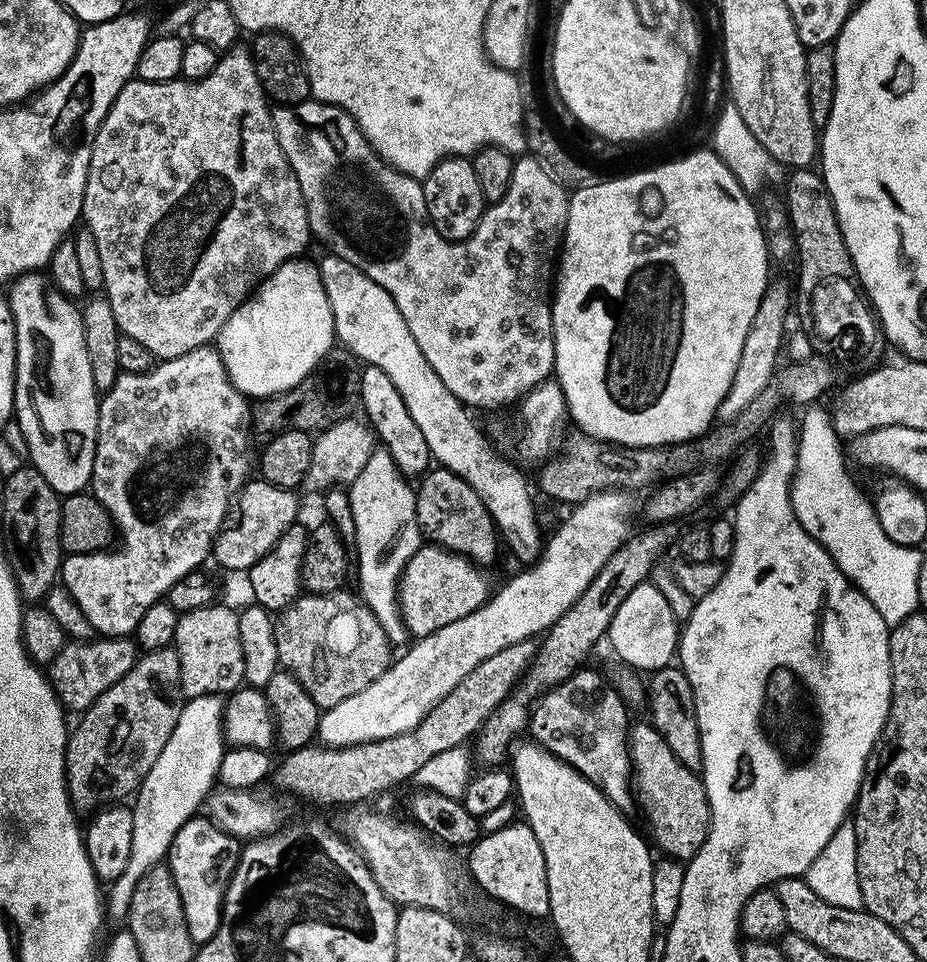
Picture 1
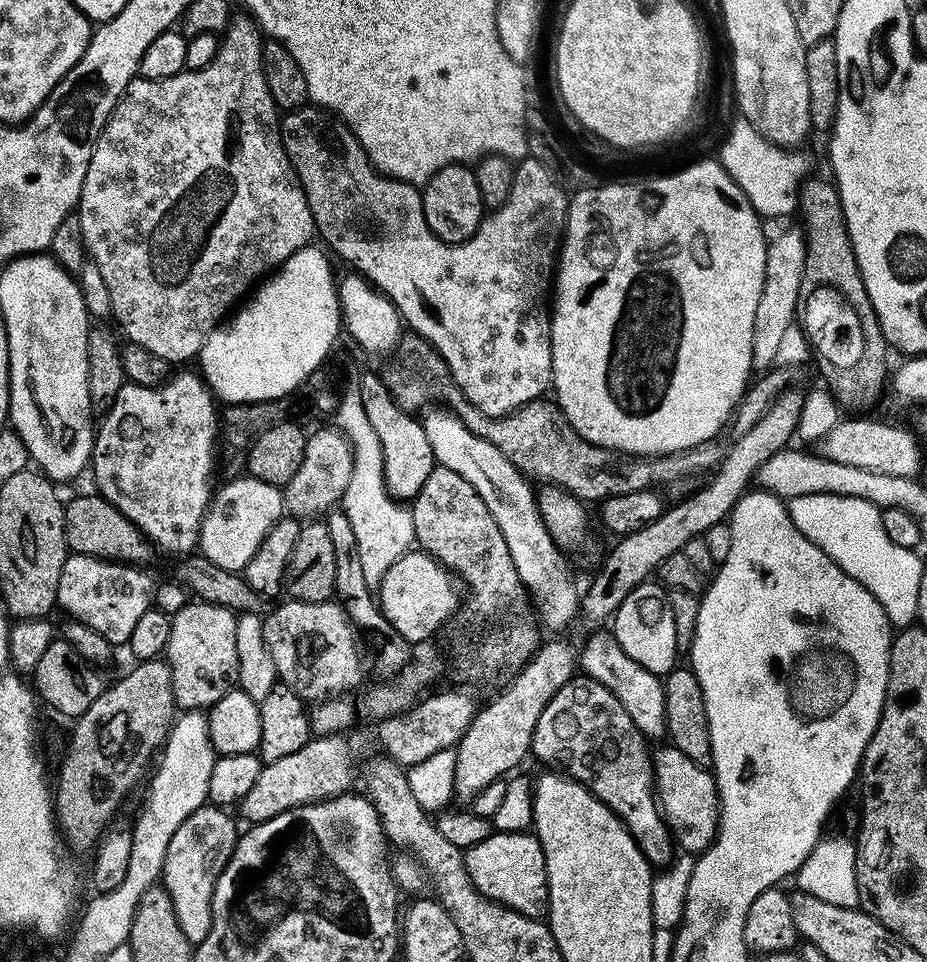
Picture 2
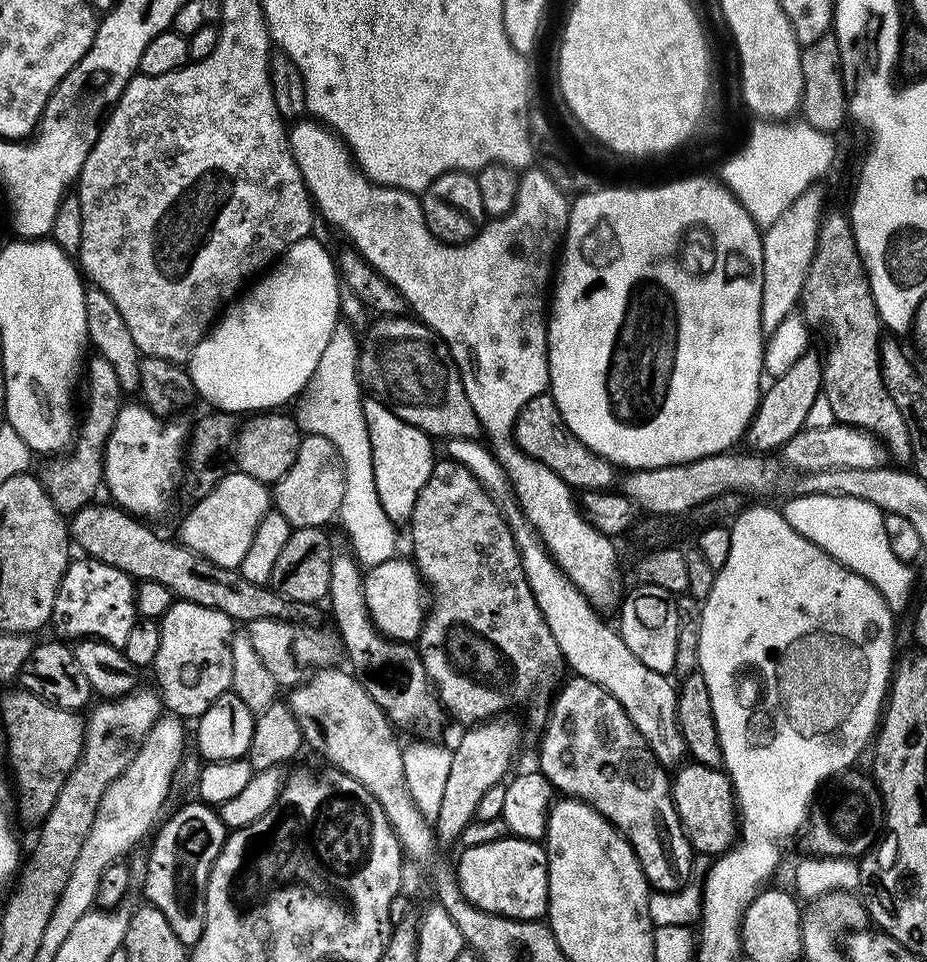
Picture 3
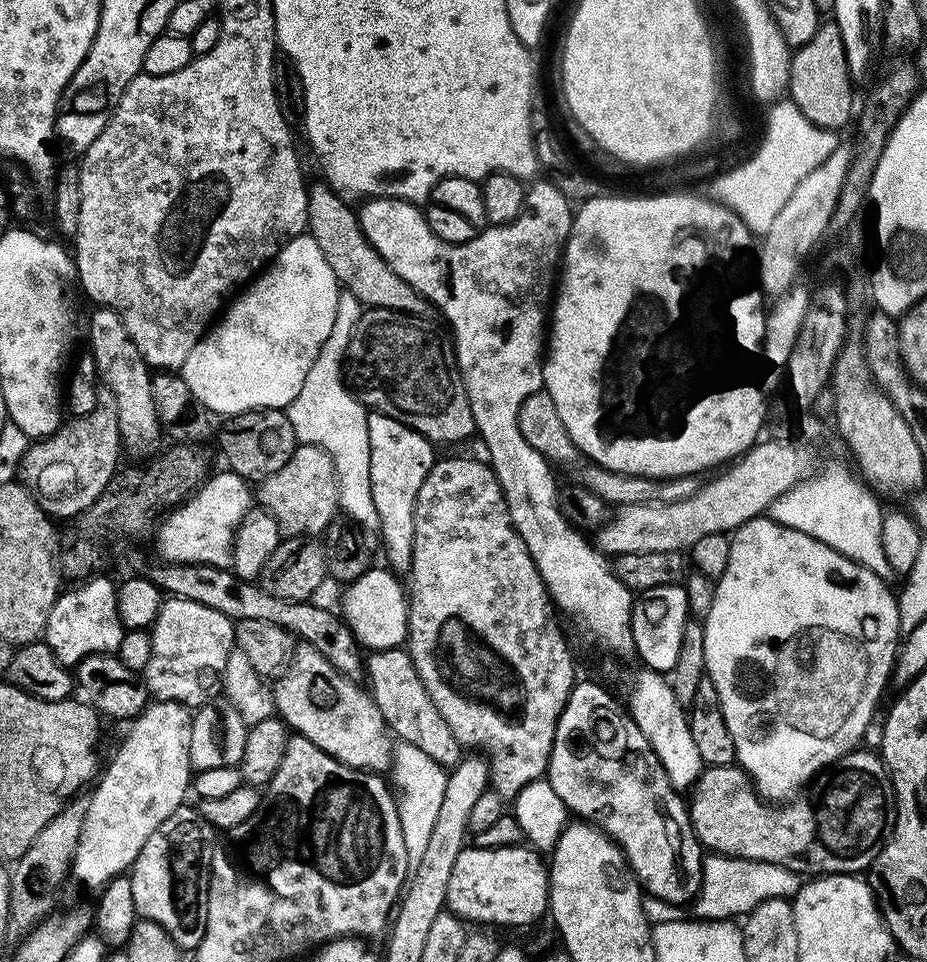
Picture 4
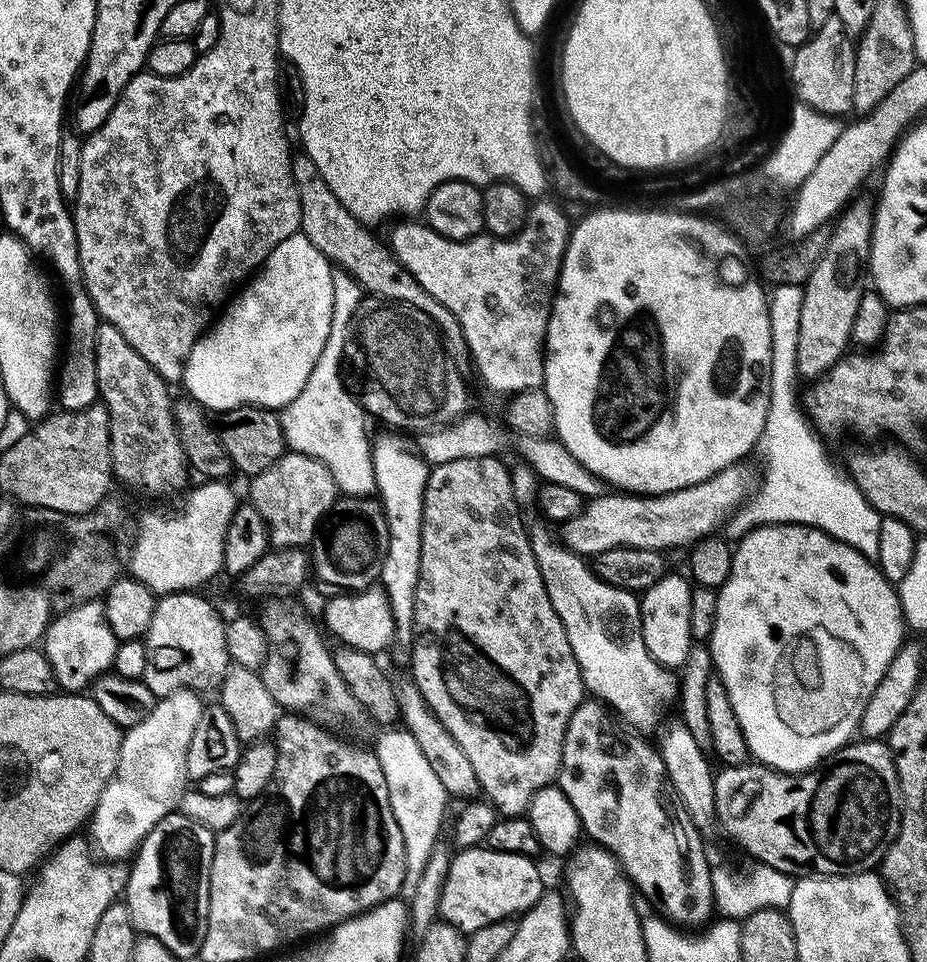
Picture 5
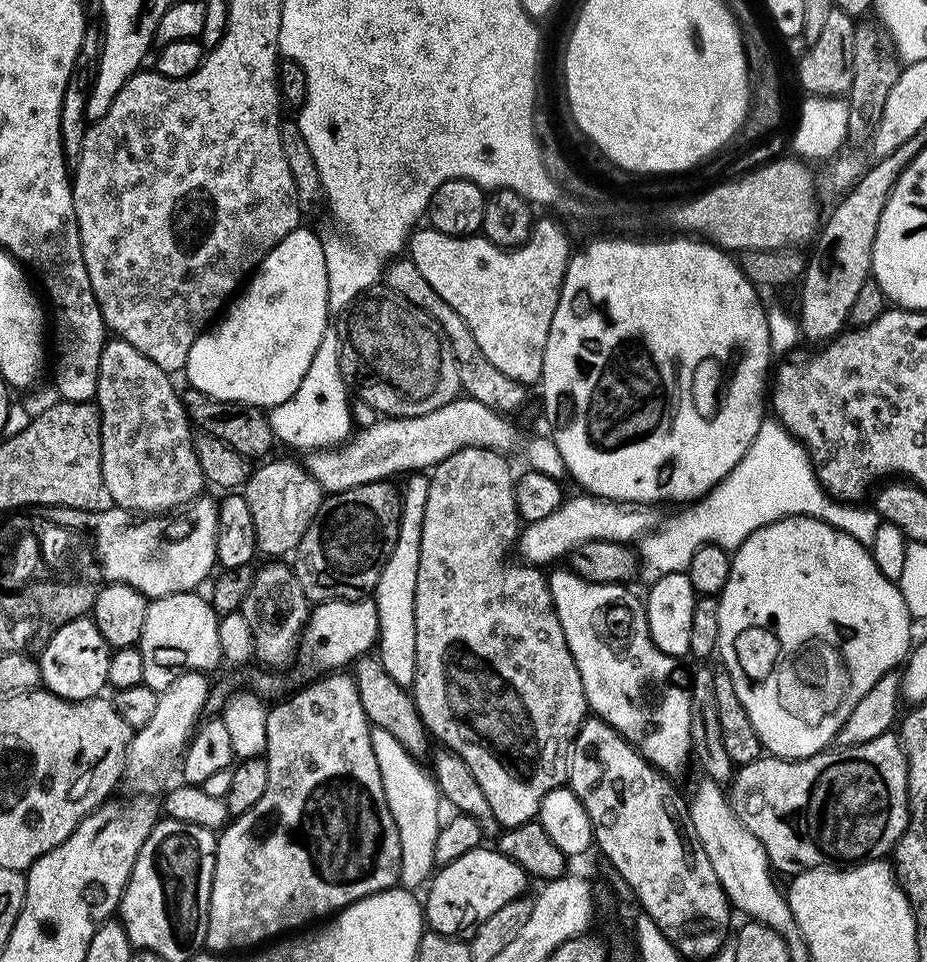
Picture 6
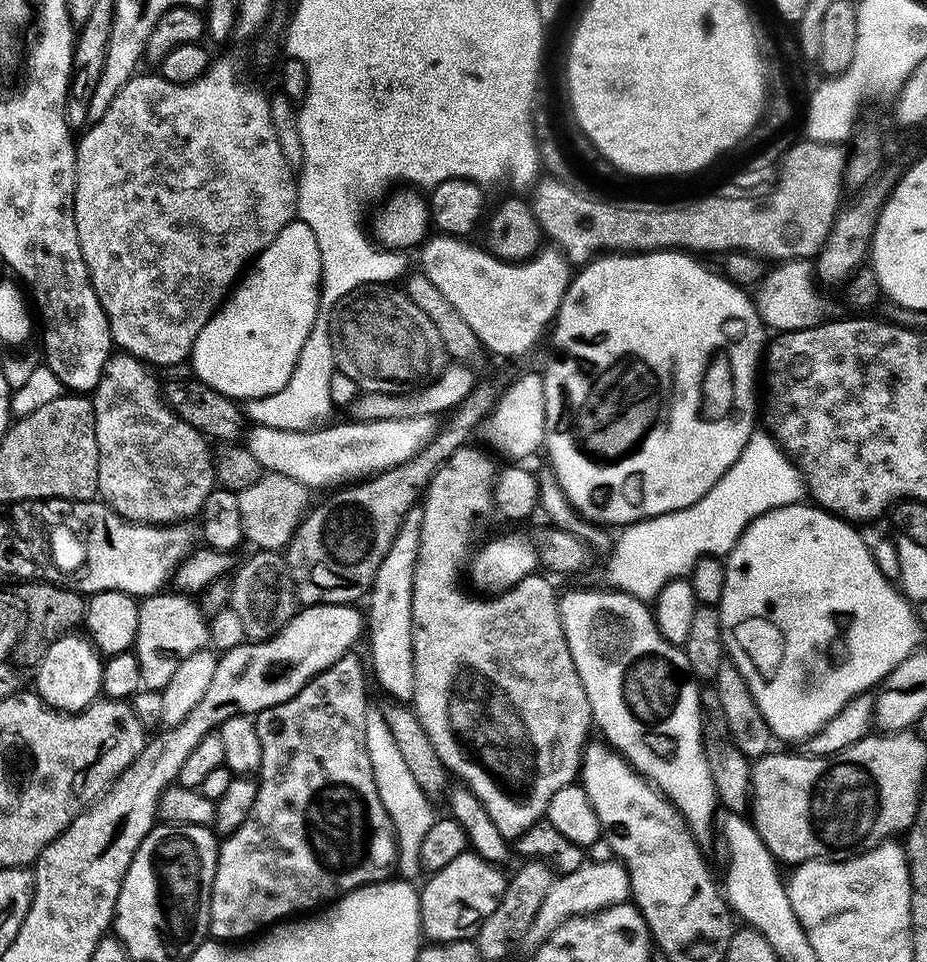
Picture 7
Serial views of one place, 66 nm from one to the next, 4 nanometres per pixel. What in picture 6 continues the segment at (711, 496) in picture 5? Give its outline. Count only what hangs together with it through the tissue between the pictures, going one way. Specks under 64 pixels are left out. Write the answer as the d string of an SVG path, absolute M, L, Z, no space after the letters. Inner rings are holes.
M569 495L554 514L533 524L524 524L518 541L518 552L532 566L545 566L551 560L567 557L579 544L591 540L618 540L636 542L657 527L660 516L655 507L635 504L618 504L615 500L600 500L596 496ZM656 524L656 525L655 525ZM633 540L633 541L632 541Z

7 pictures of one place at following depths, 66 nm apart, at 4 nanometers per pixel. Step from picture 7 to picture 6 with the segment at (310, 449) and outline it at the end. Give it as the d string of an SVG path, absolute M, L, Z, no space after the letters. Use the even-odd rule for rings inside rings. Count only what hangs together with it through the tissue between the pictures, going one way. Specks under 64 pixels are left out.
M457 398L446 406L421 416L380 418L377 424L355 433L335 450L312 450L307 453L306 467L325 493L337 493L360 487L376 480L387 481L399 472L412 474L417 470L431 470L450 454L463 448L489 448L495 452L512 454L524 440L507 415L469 398Z

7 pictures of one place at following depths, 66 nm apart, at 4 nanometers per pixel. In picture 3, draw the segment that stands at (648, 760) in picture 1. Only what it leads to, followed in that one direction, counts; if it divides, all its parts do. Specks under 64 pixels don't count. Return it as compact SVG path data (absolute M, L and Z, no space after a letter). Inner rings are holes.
M695 762L685 763L675 772L670 780L672 801L678 810L686 838L692 844L693 853L715 858L721 852L728 851L738 840L738 809L736 796L732 793L732 780L727 772Z

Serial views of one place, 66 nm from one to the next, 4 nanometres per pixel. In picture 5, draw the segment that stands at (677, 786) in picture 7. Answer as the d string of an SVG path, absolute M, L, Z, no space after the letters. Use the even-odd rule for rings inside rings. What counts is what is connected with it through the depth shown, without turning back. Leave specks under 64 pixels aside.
M539 523L528 528L528 540L532 543L532 553L540 567L546 594L550 594L554 610L558 618L562 618L562 626L566 626L566 638L570 638L574 658L578 658L585 689L615 712L629 728L641 734L648 734L648 731L659 722L664 704L677 703L678 676L673 669L663 668L652 657L650 650L646 650L646 642L642 638L639 599L631 592L618 586L610 586L598 579L585 557L565 548L557 537L555 540L551 532L553 529L547 523Z

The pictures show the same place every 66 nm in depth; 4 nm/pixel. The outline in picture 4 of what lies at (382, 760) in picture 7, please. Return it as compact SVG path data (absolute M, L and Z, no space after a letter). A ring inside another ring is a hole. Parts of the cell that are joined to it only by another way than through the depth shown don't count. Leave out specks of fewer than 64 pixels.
M400 742L392 750L390 780L394 785L396 809L400 815L402 838L406 842L406 850L413 861L418 861L426 850L430 833L434 830L434 822L438 819L438 810L442 806L442 794L446 794L448 772L438 762L434 762L434 758L422 754L418 746Z

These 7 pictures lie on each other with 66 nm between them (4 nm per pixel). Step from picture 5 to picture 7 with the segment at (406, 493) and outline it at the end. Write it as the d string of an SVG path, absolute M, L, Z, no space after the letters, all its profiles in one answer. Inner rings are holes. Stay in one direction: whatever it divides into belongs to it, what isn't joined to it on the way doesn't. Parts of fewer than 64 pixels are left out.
M413 506L405 517L393 544L378 567L367 593L366 640L372 655L370 672L376 675L382 691L396 702L411 701L414 694L414 642L412 641L412 583L420 545L421 509Z

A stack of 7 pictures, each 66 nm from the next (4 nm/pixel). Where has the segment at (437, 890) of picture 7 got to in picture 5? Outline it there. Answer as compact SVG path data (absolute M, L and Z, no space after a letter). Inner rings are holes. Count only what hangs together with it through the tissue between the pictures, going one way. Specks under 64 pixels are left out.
M487 846L457 851L453 855L450 870L446 874L446 886L442 886L439 919L458 930L462 930L465 934L471 934L482 930L482 926L490 926L499 920L516 918L529 912L546 891L546 885L544 885L543 878L540 877L540 868L535 864L536 862L530 856L499 852Z

